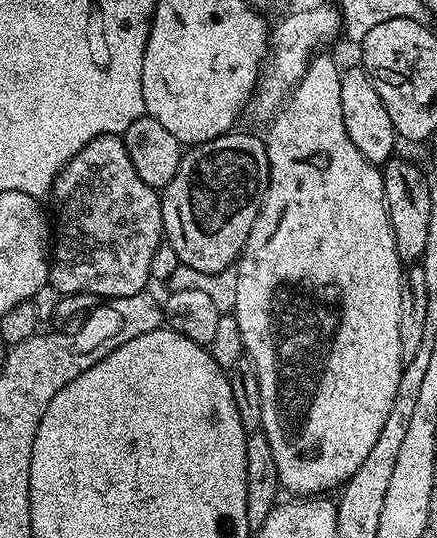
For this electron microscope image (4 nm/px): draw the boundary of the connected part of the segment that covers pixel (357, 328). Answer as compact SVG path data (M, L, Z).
M325 55L313 57L305 68L305 74L285 98L285 104L278 109L277 116L268 122L269 134L264 134L263 140L269 160L269 190L261 204L261 213L251 227L245 250L237 259L237 286L233 289L231 309L231 316L239 323L239 335L243 335L245 357L252 361L255 375L259 375L259 396L263 398L260 432L264 433L267 443L271 443L281 489L305 493L301 495L328 494L328 489L336 490L344 486L345 482L351 479L351 475L359 471L363 459L367 459L371 447L375 447L375 439L379 439L383 423L387 423L387 415L395 399L395 387L399 387L403 368L399 347L403 262L395 251L395 235L391 231L385 206L385 178L378 166L359 155L355 143L351 143L351 138L347 136L347 127L343 127L343 99L339 99L342 70L337 69L331 58L321 56Z

